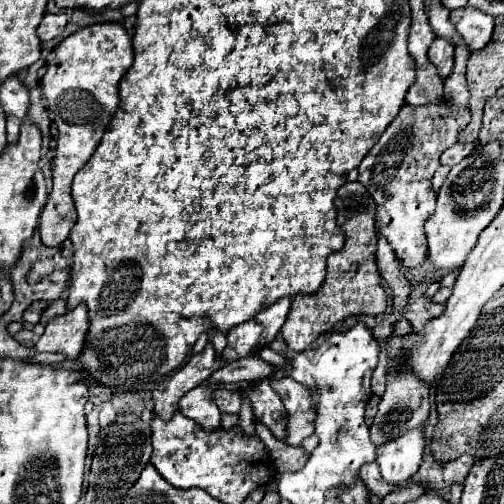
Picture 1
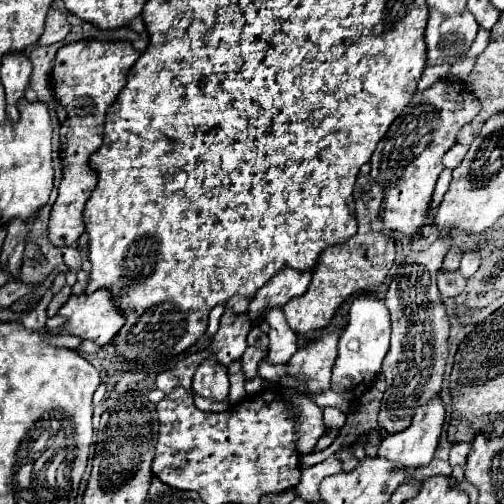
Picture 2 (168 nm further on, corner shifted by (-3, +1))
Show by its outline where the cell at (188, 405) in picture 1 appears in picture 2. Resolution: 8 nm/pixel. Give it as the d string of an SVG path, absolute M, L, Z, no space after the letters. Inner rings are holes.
M215 356L205 358L195 376L193 376L193 392L205 396L209 400L225 400L229 394L229 376L227 368L217 362Z

